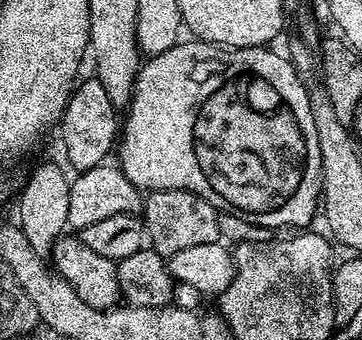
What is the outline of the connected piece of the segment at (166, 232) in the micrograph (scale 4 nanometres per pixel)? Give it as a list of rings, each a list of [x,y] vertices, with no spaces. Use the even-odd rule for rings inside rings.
[[[151,190],[143,198],[143,221],[149,233],[148,245],[162,258],[168,259],[183,248],[196,248],[198,244],[221,242],[219,211],[203,196],[186,190]]]

